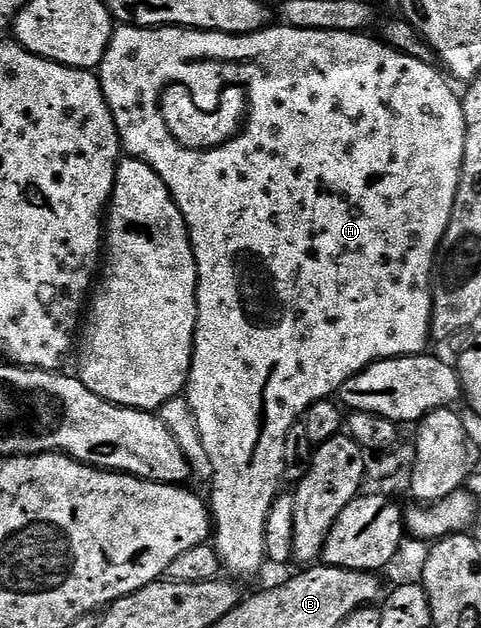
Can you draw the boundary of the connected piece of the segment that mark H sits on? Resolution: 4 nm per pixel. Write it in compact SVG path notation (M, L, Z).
M281 23L252 33L251 35L227 35L226 33L208 33L202 29L179 29L176 27L158 27L156 29L142 29L139 25L118 24L113 30L113 38L105 58L99 66L101 90L107 99L107 107L115 119L117 134L121 136L121 148L128 156L137 157L147 163L163 179L163 183L171 191L175 203L189 228L189 242L195 255L197 264L197 330L193 336L193 366L189 372L187 386L187 400L191 411L197 416L199 435L203 439L203 447L211 459L213 475L213 501L211 500L211 521L215 526L211 541L221 556L222 566L234 573L232 576L253 577L261 569L261 564L266 564L265 553L265 521L272 509L273 501L282 492L283 478L285 475L285 440L291 427L304 418L305 412L312 408L316 401L332 398L340 390L342 383L351 379L359 371L363 371L373 361L382 361L388 357L411 357L426 352L425 344L431 341L429 328L433 314L433 290L431 278L433 266L437 256L437 249L441 245L443 235L447 231L447 223L451 219L451 211L455 207L455 195L459 191L459 179L463 167L463 143L465 142L465 120L461 97L456 93L447 80L444 72L436 73L428 61L420 61L406 53L395 51L376 36L365 37L364 32L344 33L343 31L307 31L306 29L293 29Z

